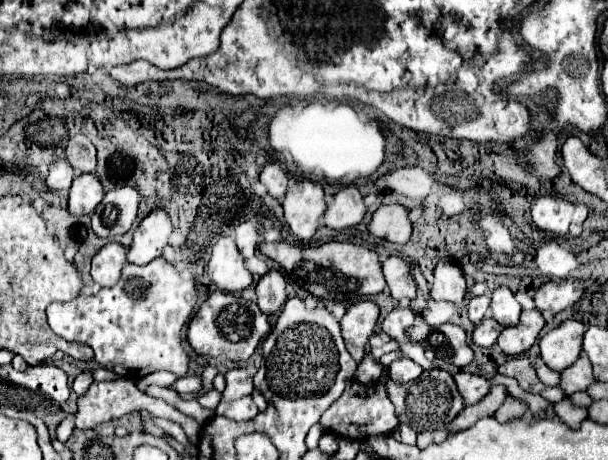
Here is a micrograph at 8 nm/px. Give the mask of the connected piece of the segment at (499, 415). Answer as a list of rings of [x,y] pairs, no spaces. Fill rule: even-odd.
[[[507,396],[505,402],[499,406],[499,410],[495,412],[495,418],[499,422],[507,422],[513,418],[521,418],[527,412],[527,404],[525,402],[517,402],[517,398]]]

